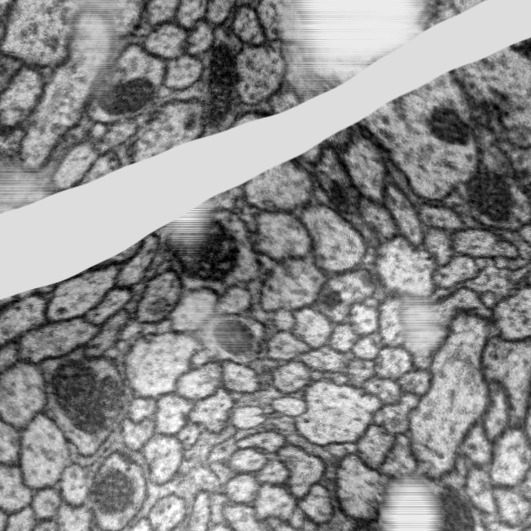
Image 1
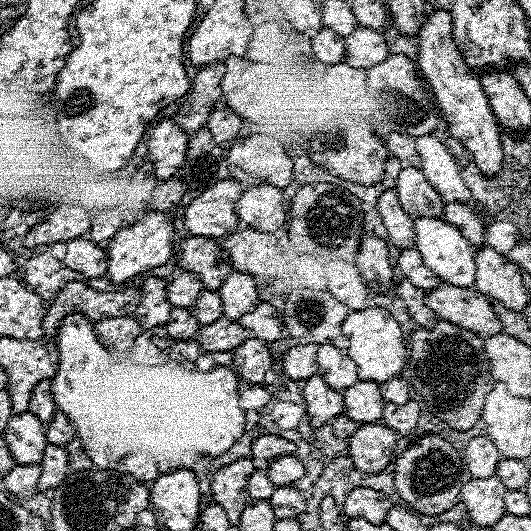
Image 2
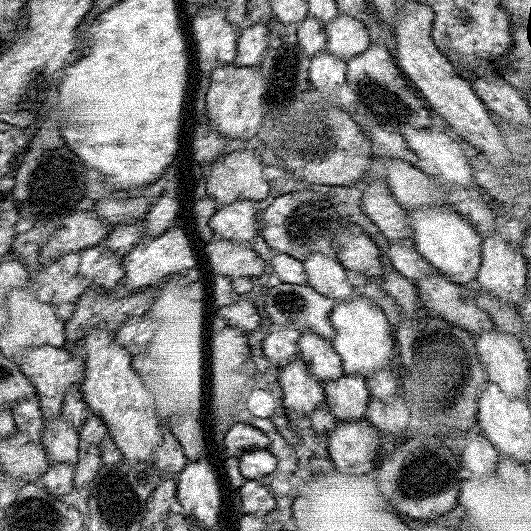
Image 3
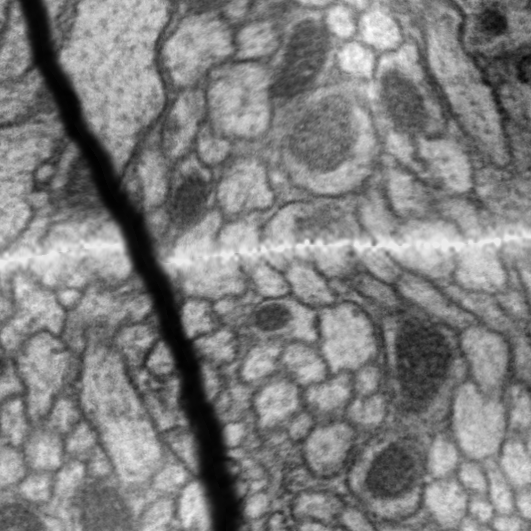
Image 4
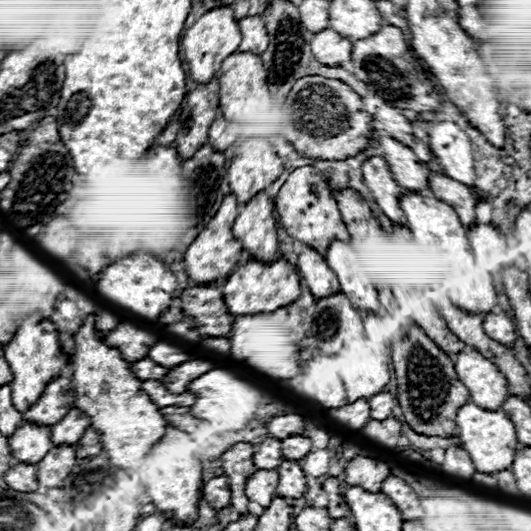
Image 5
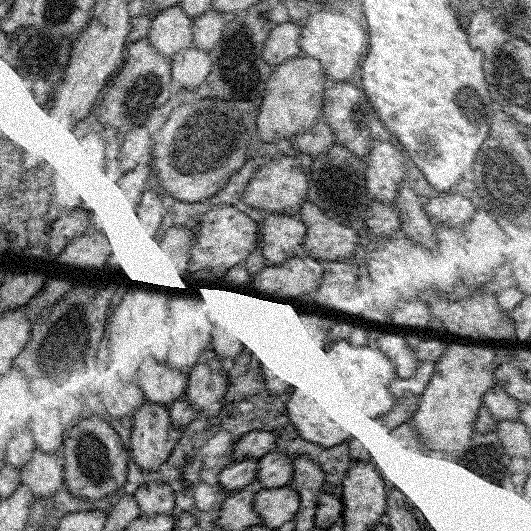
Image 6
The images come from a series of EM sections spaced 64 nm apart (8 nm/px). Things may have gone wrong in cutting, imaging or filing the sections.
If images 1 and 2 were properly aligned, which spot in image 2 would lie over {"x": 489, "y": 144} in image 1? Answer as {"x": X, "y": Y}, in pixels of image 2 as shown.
{"x": 46, "y": 115}

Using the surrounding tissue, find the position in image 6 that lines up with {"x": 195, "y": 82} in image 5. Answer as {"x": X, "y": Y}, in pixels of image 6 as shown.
{"x": 351, "y": 75}

